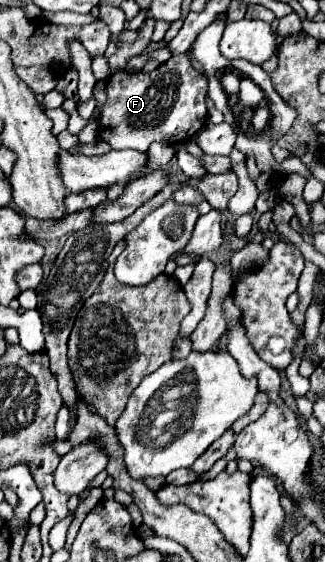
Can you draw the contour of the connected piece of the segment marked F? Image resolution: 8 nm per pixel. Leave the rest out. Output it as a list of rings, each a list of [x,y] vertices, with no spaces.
[[[187,54],[171,56],[157,70],[145,72],[113,72],[107,80],[107,100],[101,108],[99,138],[113,150],[135,148],[147,152],[151,142],[179,144],[193,138],[205,126],[207,78],[199,74]]]

